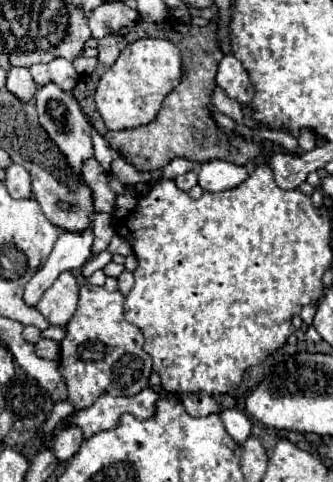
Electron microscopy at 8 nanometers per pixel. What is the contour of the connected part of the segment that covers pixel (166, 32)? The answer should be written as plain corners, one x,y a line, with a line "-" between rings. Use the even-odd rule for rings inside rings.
168,20
164,24
152,24
152,36
154,38
168,38
178,44
182,50
182,62
184,62
184,78
180,84
166,96
162,102
162,108
158,116
148,122
146,126
138,126
134,130
122,130
112,132
104,126
102,116
98,114
94,106
94,86
96,84
78,84
72,94
82,106
84,114
90,118
92,126
98,130
102,138
108,140
112,150
116,150
128,164
132,164
140,172
154,172
164,168
170,160
182,156
192,162
210,162
214,158
226,160
238,166
248,164
254,156
258,156
260,148
248,140
236,140
230,142
230,138
216,126
216,122
210,116
210,96
214,90
214,76
218,68
218,60
224,56
216,44
216,22
210,22
208,26
188,26
188,24
176,24
174,20
-
198,58
198,62
194,60

